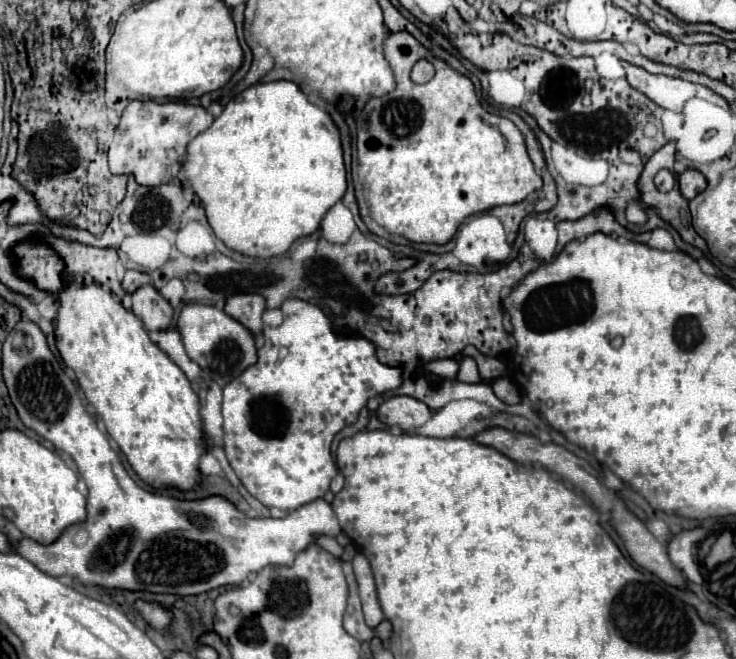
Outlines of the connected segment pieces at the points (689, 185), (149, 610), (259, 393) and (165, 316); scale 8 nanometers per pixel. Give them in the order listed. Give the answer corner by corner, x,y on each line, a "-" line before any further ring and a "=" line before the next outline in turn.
686,170
678,176
678,180
680,180
680,192
686,200
692,200
696,194
704,192
708,186
706,176
698,170
=
138,600
136,602
136,608
140,610
140,614
144,616
144,620
152,626
152,628
158,628
158,630
166,630
170,620
172,620
172,614
168,610
164,610
160,604
148,604
148,602
142,602
=
286,300
282,304
282,314
284,314
284,322
278,328
264,328
264,346
258,350
258,362
254,366
250,366
248,370
244,370
236,380
232,380
226,388
224,388
224,402
222,402
222,416
224,416
224,452
226,458
230,462
230,466
234,468
236,476
240,478
240,482
244,484
244,488
256,498
260,500
264,506
276,506
282,510
296,510
298,506
304,506
316,498
322,498
328,488
330,488
330,480
338,474
338,466
332,458
330,452
330,444
334,440
334,436
344,428
356,422
362,406
366,406
366,402
372,396
378,396
386,390
396,390
400,386
400,368
390,368
380,364
374,354
376,350
372,348
372,342
364,340
364,338
350,338
350,336
336,336
332,332
332,322
328,320
328,316
316,308
314,304
306,302
306,300
=
150,284
140,286
132,294
132,312
144,322
146,330
164,330
174,316
174,308

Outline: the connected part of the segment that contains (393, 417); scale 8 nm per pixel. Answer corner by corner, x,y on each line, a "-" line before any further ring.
392,396
378,406
374,416
388,426
400,426
404,432
412,432
414,428
428,422
432,414
430,408
416,398

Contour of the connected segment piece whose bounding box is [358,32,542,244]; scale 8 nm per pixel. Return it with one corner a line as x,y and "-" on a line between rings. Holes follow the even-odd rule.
410,32
388,34
384,40
384,54
394,70
396,90
380,98
370,98
358,118
358,172
366,184
366,202
372,220
388,232
400,234
412,242
446,244
468,216
492,210
494,206
522,202
542,186
526,152
522,132
508,118
492,114
480,104
468,76
436,58
-
418,58
430,60
436,68
434,78
426,84
412,84
410,80
410,68

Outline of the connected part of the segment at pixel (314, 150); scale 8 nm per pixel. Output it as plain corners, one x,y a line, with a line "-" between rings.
290,80
260,82
230,100
212,126
188,144
182,170
204,202
214,234
228,248
252,258
284,254
294,240
314,234
324,214
342,200
348,186
338,126
326,110
312,104
300,86

